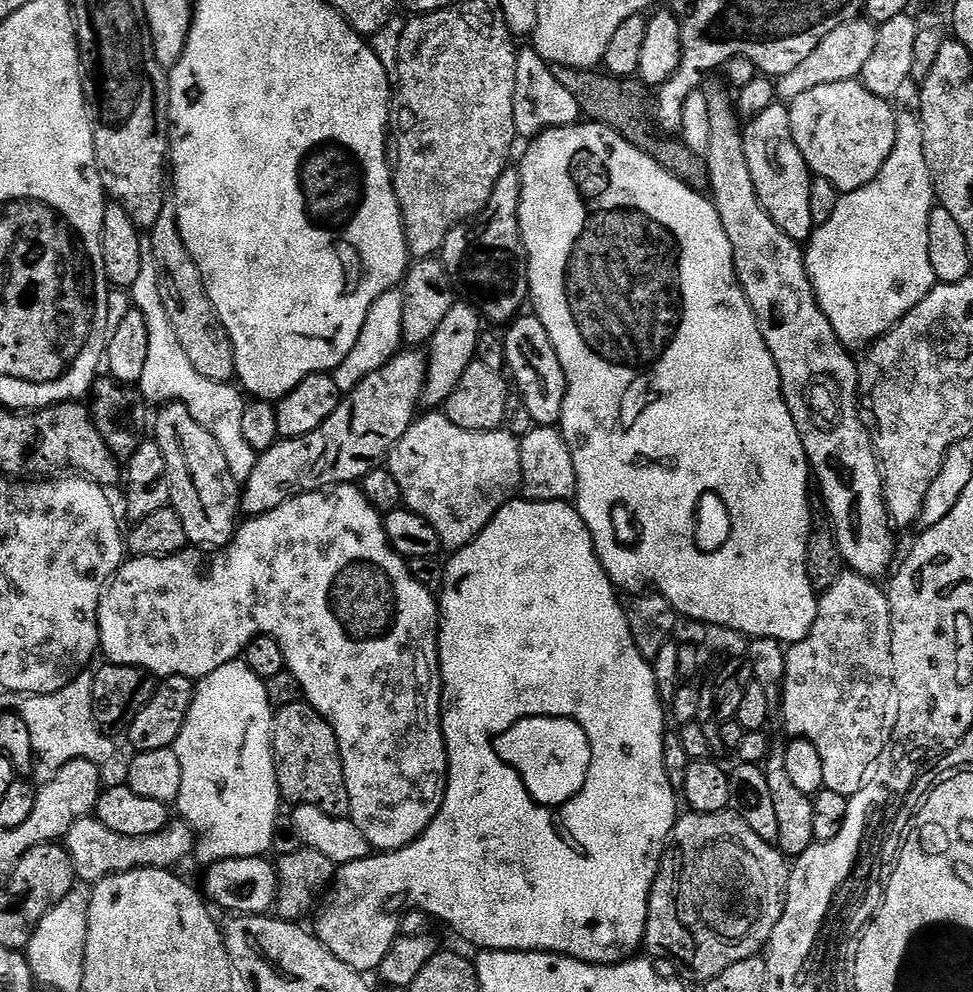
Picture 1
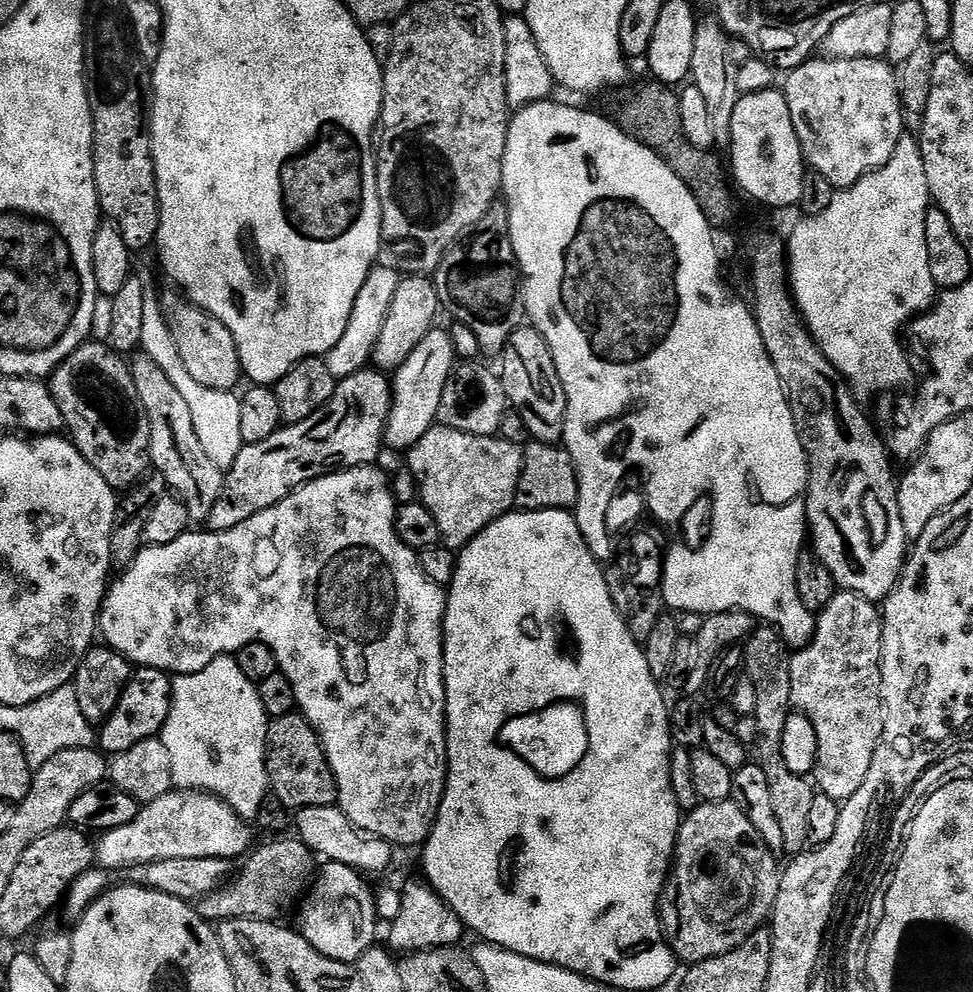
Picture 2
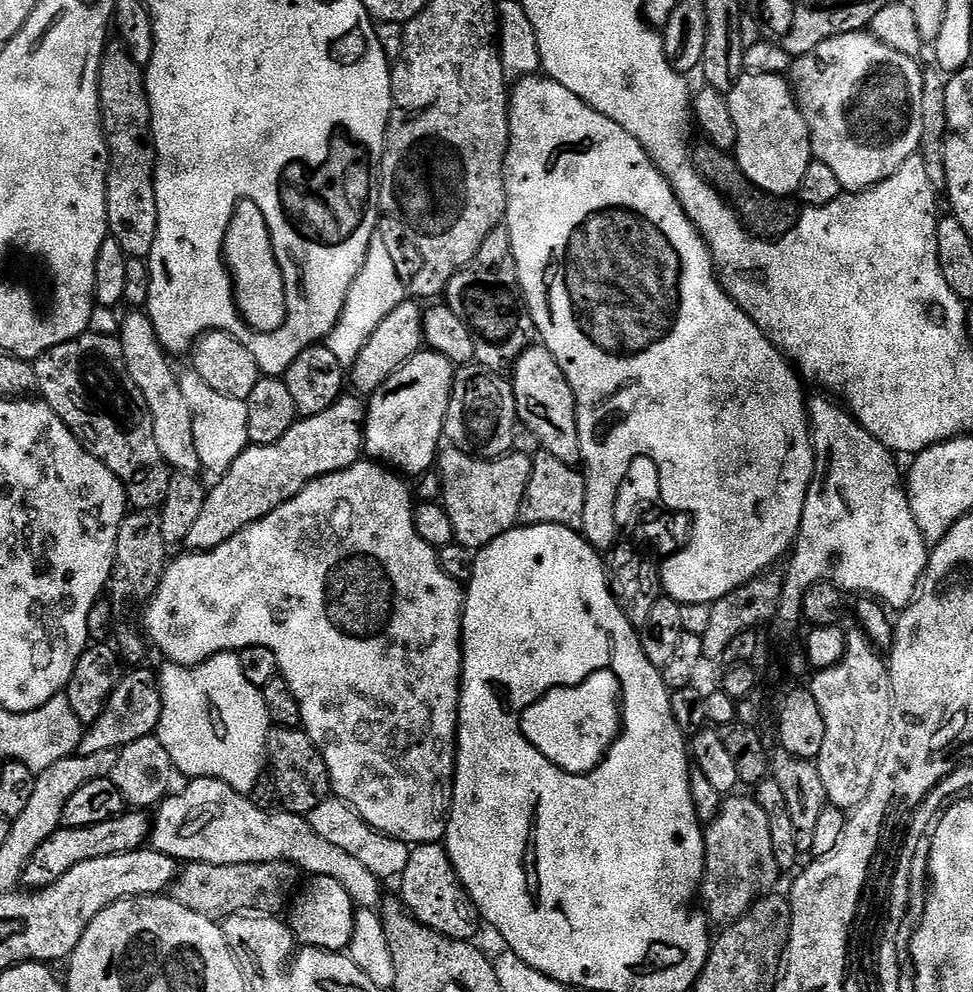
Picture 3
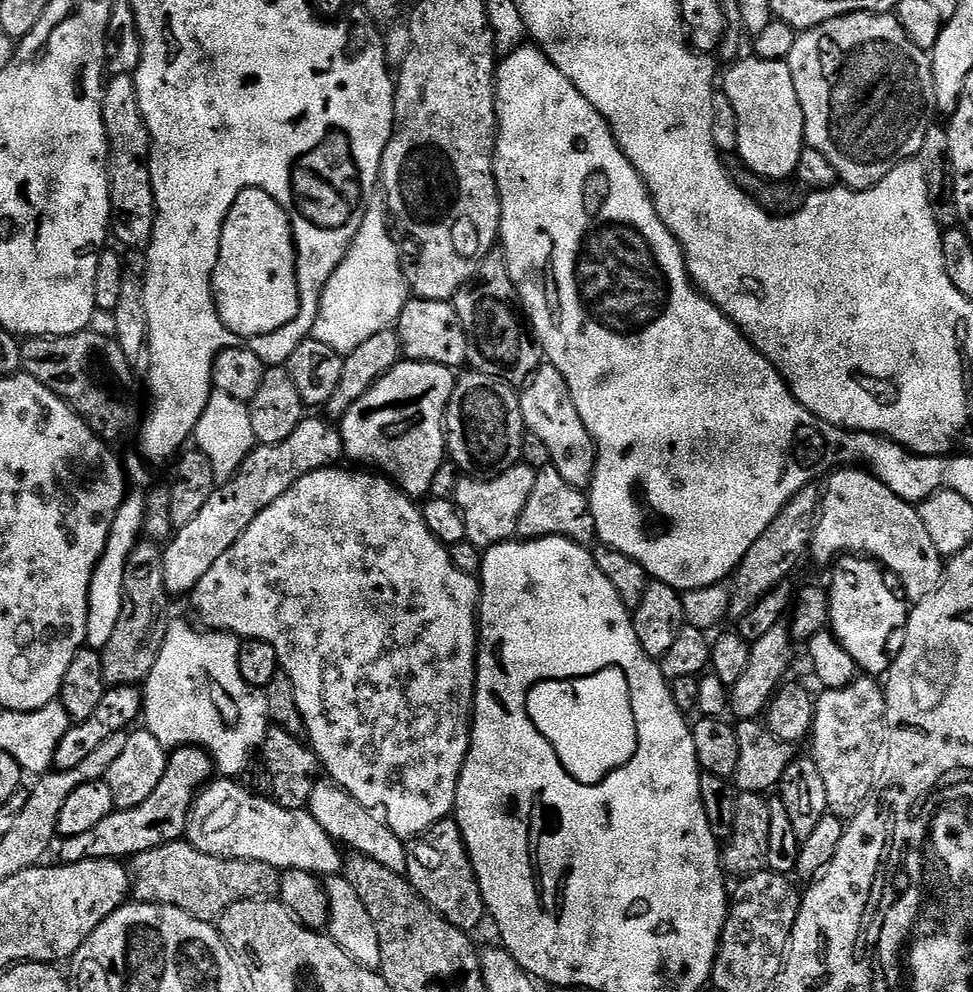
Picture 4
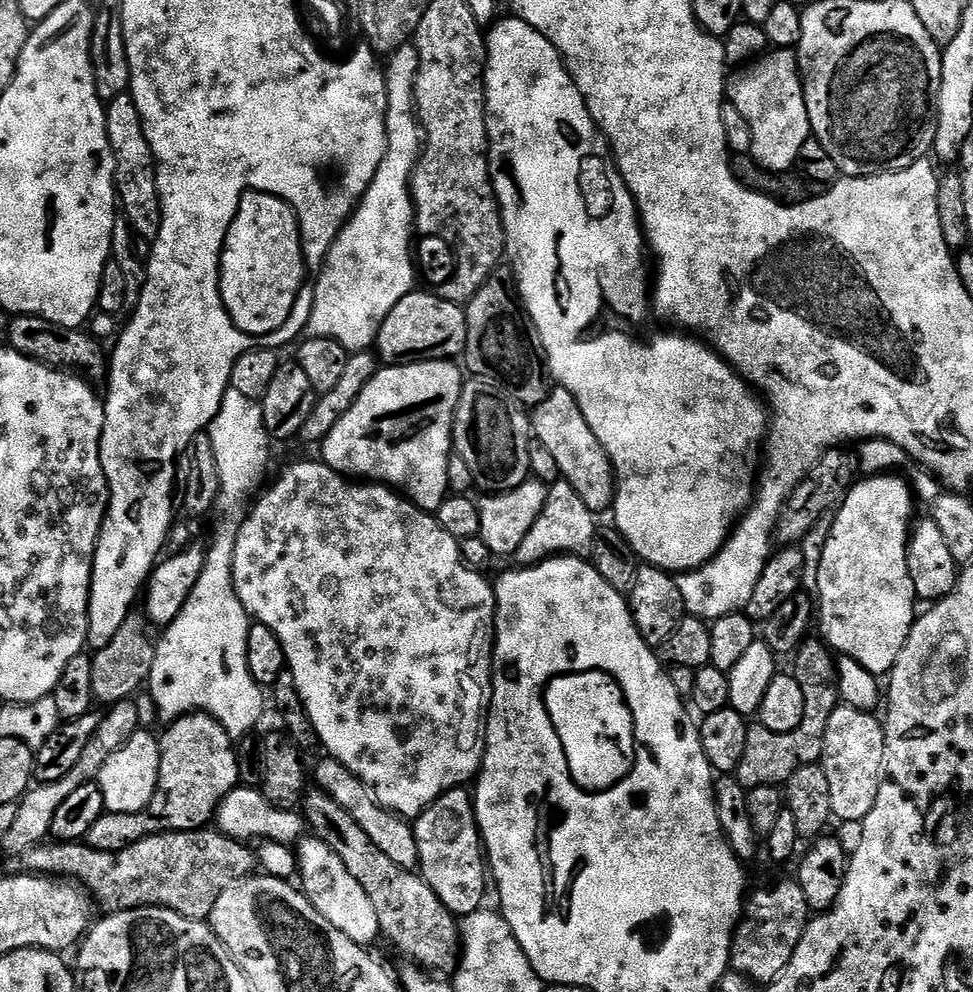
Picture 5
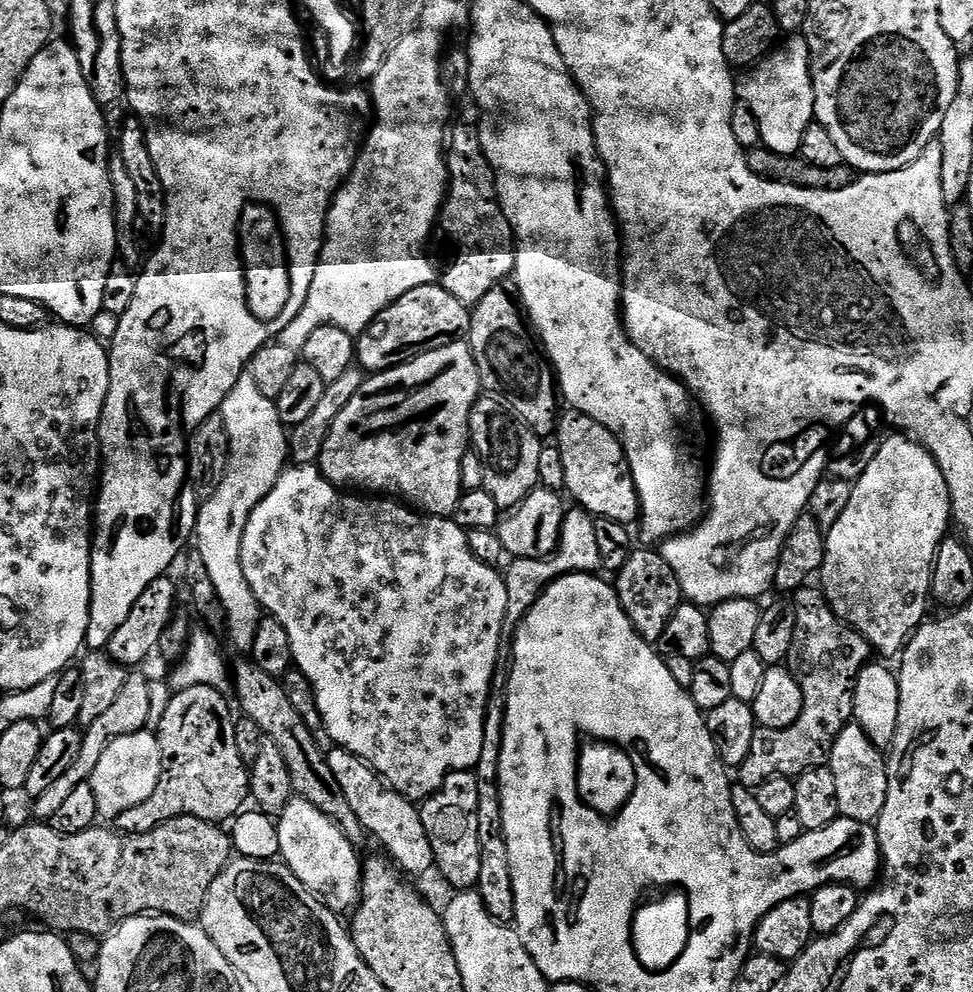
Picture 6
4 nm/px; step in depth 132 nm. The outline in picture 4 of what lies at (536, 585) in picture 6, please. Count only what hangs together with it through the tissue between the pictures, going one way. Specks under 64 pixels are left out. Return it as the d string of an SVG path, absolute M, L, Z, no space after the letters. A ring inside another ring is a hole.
M549 466L539 469L534 482L534 494L530 494L530 499L526 502L526 510L522 510L522 518L518 518L516 536L520 540L564 536L576 544L591 545L596 540L596 527L587 495L581 489L570 486L570 482L566 482L566 478L562 478L562 474L558 474L556 468Z

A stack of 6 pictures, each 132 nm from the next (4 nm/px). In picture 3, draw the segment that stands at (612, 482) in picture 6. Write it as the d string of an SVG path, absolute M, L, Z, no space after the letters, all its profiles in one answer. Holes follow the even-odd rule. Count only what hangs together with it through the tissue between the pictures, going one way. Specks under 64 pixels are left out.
M540 342L525 348L510 369L510 383L516 403L517 421L534 433L543 451L554 454L554 458L567 464L579 465L580 443L574 390L570 390L570 382L566 382L562 366L554 362L554 354L550 354L550 350Z

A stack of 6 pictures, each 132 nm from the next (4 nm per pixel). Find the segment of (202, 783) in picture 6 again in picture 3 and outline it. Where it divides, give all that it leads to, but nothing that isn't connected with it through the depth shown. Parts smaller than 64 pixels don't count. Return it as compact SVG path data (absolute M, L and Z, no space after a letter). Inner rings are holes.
M125 810L118 818L110 818L110 822L98 822L98 826L82 826L66 828L61 826L57 832L50 834L34 854L30 854L30 862L26 862L26 870L22 881L28 890L49 888L62 874L74 870L78 862L90 862L94 858L110 858L114 854L139 852L149 843L152 835L152 820L144 810Z

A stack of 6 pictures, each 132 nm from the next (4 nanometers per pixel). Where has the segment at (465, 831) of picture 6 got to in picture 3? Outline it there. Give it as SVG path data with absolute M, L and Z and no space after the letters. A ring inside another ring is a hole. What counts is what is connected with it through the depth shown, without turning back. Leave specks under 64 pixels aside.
M443 843L418 844L412 848L410 862L406 862L404 875L399 877L399 895L405 908L420 924L426 925L451 940L475 941L476 931L482 928L480 913L475 902L468 897L468 891L460 885L454 866Z

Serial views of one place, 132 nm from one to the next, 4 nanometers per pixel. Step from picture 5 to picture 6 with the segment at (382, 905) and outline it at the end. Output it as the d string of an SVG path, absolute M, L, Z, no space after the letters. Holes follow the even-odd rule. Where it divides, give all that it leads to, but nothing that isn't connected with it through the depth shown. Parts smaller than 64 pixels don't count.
M245 660L233 669L232 684L234 688L236 686L241 713L257 722L265 737L280 749L290 772L293 793L317 806L318 810L322 810L335 821L352 845L363 847L363 843L368 840L367 832L359 822L358 816L350 809L350 802L347 802L341 786L334 780L327 757L320 752L312 732L290 703L283 683L277 677L266 674L255 662Z

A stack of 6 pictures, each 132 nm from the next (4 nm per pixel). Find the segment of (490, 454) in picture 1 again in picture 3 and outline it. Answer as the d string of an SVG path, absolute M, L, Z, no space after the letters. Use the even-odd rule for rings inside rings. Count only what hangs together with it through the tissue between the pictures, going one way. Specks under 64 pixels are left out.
M448 446L439 453L438 471L440 500L450 516L455 543L479 550L517 527L522 498L532 477L532 457L511 451L496 460L482 460L460 448Z

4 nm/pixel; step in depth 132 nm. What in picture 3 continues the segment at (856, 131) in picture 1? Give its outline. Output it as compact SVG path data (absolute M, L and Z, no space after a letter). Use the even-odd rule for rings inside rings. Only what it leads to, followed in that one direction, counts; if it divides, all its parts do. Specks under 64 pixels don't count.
M871 31L844 32L822 42L805 56L795 57L790 69L790 84L796 104L808 127L812 155L826 162L838 178L845 193L862 192L879 180L890 178L906 162L917 155L922 145L922 90L924 74L917 57L907 56L872 35Z

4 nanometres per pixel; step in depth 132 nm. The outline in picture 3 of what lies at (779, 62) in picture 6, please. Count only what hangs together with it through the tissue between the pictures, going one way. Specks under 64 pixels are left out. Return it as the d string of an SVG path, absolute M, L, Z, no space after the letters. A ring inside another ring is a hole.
M750 72L741 75L727 93L730 118L734 118L734 155L746 178L772 196L799 193L806 166L812 163L812 140L789 81L784 76Z

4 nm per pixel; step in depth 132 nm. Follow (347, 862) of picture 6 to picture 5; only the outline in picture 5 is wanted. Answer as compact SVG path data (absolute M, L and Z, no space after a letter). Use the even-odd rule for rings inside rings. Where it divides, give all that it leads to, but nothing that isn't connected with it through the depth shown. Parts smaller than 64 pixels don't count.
M308 834L299 841L295 849L298 865L298 880L308 901L334 926L334 930L342 930L350 942L361 946L372 946L380 936L378 914L374 914L374 906L370 898L366 898L366 890L358 886L358 881L346 870L346 862L334 854L334 850L314 836ZM301 880L301 881L300 881ZM304 883L304 884L303 884Z

